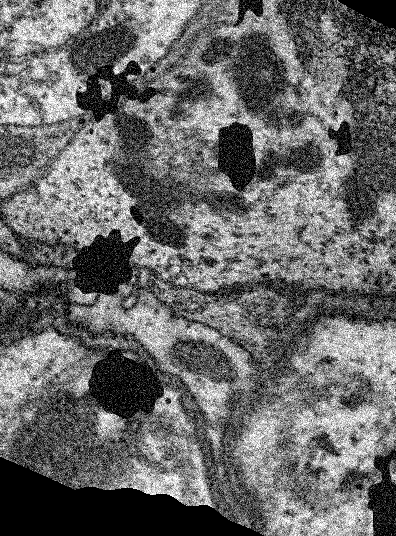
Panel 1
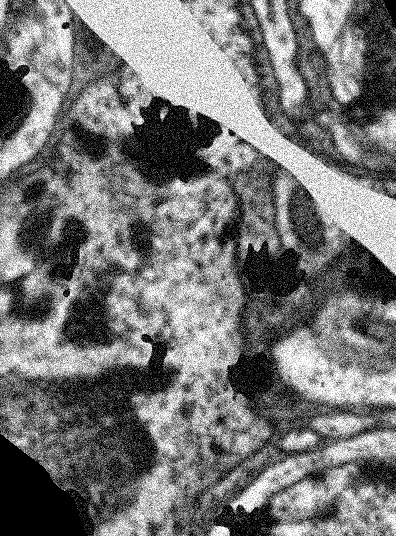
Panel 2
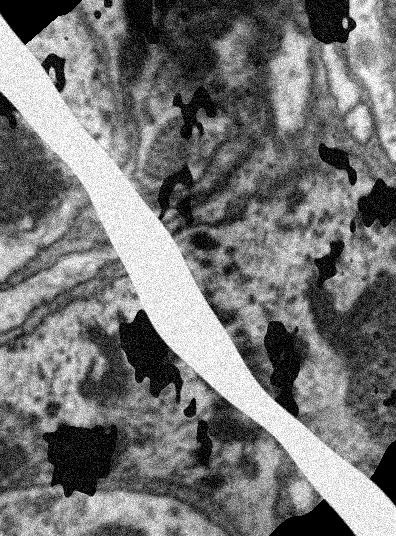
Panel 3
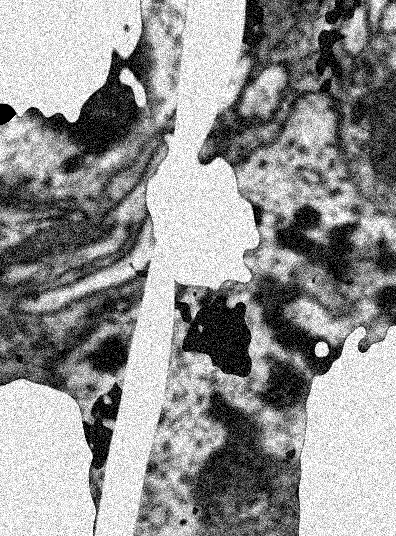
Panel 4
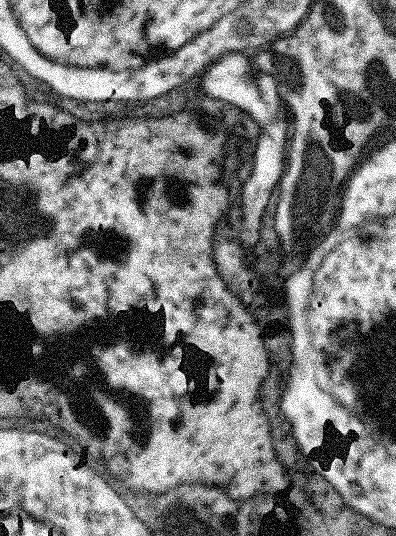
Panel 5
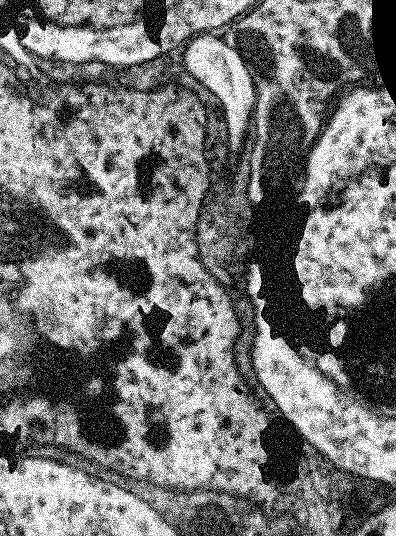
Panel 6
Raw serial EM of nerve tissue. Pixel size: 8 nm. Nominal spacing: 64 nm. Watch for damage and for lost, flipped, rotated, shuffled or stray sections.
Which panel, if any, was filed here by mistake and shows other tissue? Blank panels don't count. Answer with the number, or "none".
none

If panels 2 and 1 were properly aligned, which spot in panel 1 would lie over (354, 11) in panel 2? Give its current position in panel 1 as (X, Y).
(49, 382)

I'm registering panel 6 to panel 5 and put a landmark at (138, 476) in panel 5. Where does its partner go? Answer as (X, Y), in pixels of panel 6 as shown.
(159, 475)

